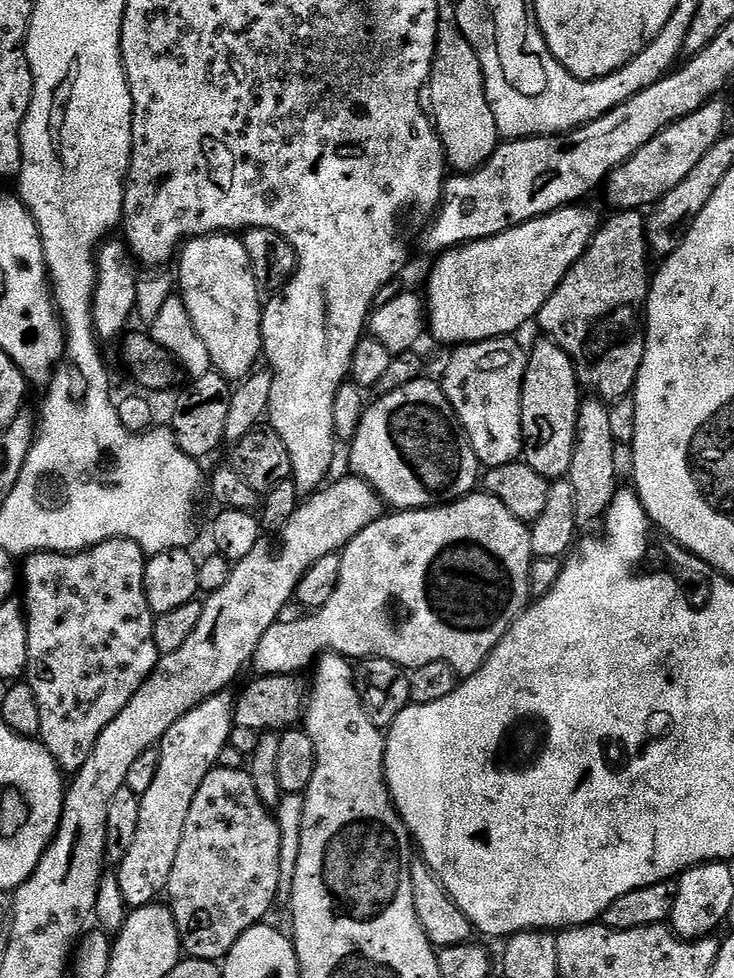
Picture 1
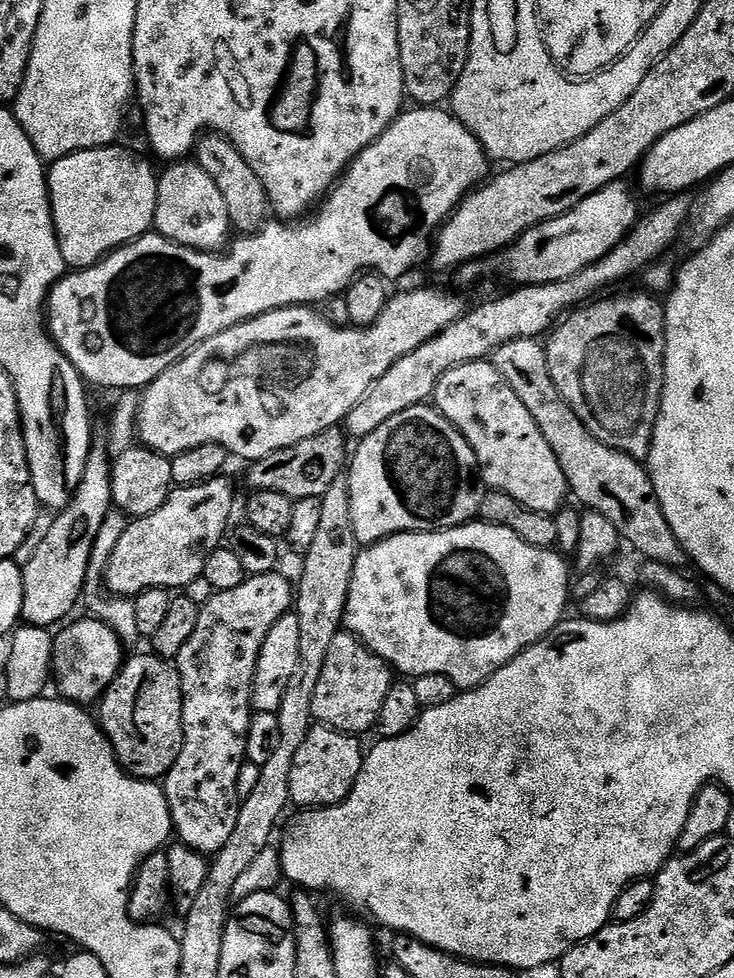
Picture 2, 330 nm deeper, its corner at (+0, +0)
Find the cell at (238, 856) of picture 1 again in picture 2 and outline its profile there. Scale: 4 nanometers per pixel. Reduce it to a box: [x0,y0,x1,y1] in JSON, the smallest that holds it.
[162,571,294,854]

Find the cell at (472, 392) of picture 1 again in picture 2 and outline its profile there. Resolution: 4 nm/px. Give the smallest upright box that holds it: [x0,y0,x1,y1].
[434,360,570,516]

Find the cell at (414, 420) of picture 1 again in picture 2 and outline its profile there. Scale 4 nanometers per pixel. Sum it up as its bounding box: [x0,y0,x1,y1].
[346,403,482,545]

